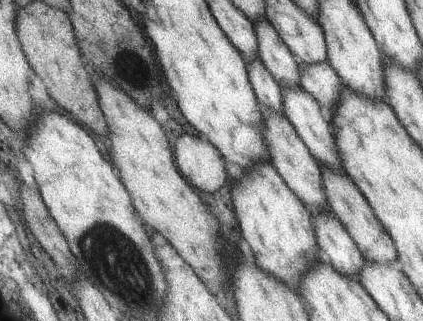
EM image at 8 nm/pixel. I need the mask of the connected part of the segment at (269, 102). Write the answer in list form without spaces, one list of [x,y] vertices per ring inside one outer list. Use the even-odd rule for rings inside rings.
[[[259,57],[250,59],[246,64],[249,81],[257,101],[263,109],[266,109],[264,112],[276,111],[283,114],[281,86],[276,79],[268,72]]]

